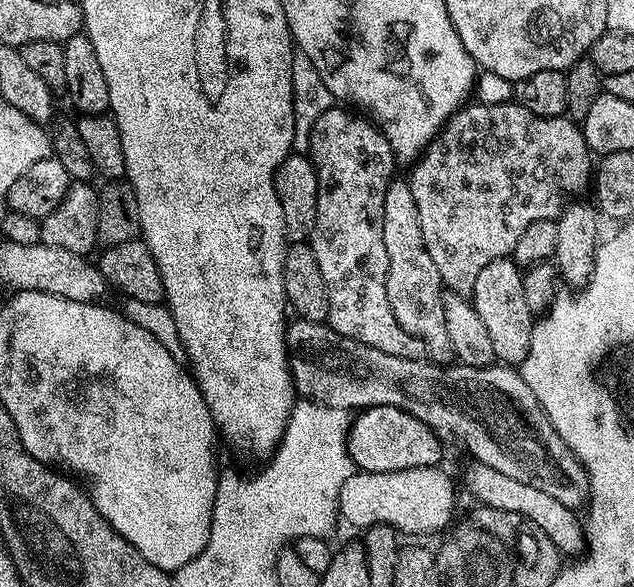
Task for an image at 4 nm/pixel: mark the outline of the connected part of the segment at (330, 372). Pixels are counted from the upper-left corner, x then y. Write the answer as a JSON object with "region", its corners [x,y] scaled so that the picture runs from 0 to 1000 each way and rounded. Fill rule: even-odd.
{"region":[[[462,547],[448,569],[453,625],[465,666],[478,680],[544,698],[628,692],[680,729],[696,751],[707,753],[715,743],[733,756],[756,789],[779,794],[779,801],[830,821],[830,828],[844,828],[904,869],[923,857],[927,806],[879,739],[812,625],[787,617],[756,627],[724,617],[699,622],[674,612],[628,610],[546,576],[516,550]]]}

